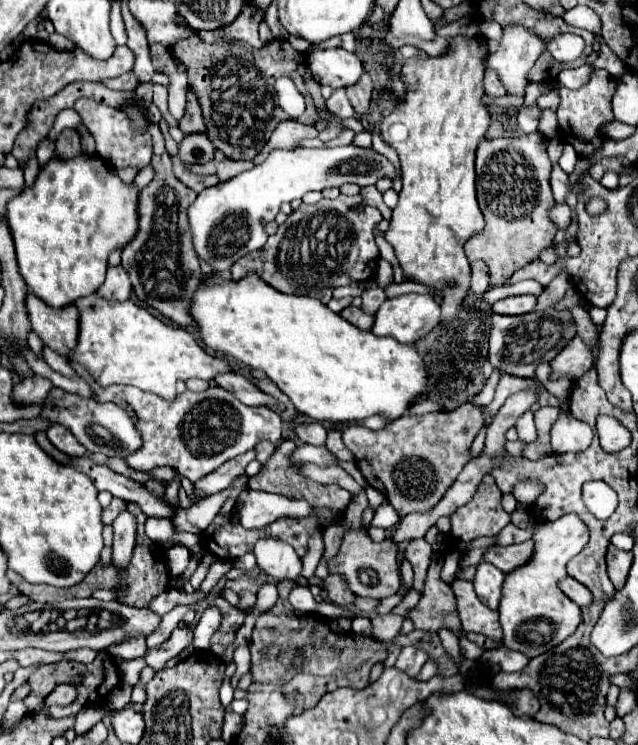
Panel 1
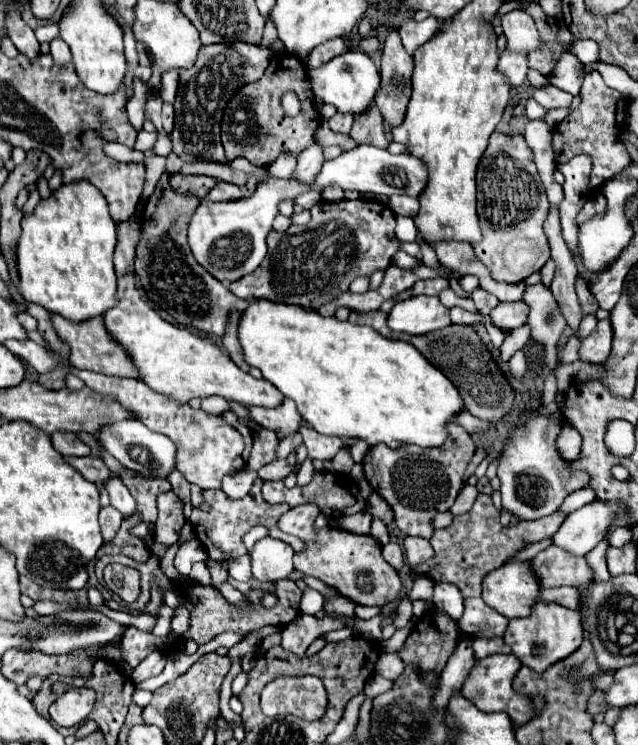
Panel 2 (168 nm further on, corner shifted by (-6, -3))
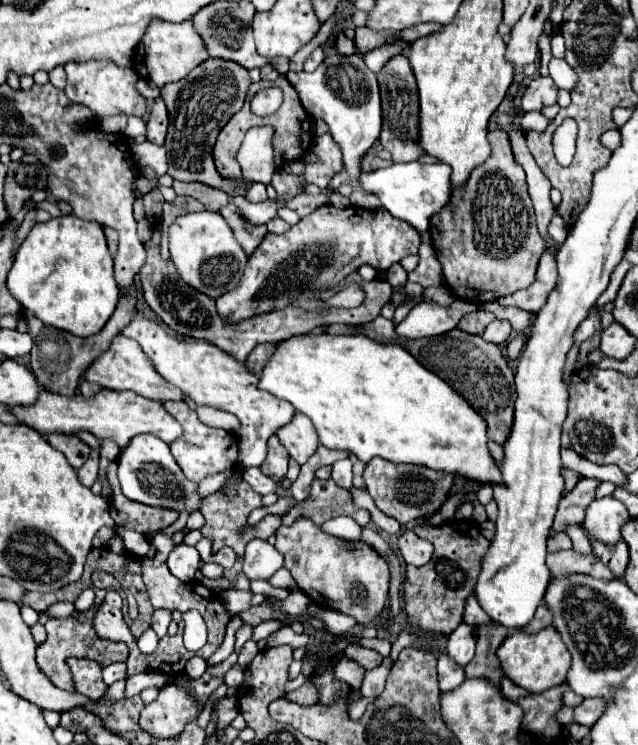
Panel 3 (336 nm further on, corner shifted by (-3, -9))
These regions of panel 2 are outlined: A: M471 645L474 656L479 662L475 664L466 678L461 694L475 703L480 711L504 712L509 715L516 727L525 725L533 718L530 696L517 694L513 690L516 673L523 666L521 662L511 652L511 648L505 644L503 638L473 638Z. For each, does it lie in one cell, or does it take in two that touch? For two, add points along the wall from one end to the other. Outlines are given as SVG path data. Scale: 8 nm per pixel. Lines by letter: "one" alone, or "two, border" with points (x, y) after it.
A: two, border (511, 652), (496, 652), (486, 655), (479, 660)

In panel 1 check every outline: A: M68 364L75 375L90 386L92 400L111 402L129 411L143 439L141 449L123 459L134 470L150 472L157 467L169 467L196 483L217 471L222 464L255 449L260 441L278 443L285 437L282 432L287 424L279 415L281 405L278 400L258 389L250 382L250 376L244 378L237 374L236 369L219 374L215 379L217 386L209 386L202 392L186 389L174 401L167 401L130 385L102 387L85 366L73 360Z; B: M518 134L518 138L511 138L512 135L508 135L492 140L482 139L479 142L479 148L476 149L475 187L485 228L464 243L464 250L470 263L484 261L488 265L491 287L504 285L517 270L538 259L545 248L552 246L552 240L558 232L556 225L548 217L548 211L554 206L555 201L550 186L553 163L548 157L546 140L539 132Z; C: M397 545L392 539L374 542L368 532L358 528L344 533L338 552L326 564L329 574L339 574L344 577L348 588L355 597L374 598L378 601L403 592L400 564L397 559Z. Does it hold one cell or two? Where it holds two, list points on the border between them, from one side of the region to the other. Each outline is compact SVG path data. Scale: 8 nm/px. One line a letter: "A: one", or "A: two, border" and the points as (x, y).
A: two, border (218, 385), (230, 391), (243, 404), (249, 407), (267, 406), (277, 410)
B: one
C: one

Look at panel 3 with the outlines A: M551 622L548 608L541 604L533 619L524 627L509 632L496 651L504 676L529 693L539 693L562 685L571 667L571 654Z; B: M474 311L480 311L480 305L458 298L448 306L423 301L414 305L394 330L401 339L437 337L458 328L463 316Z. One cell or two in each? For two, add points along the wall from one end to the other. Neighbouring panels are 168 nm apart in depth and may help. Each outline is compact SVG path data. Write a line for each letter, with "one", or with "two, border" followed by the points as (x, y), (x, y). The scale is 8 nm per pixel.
A: two, border (550, 626), (546, 626), (533, 633), (517, 630)
B: one

